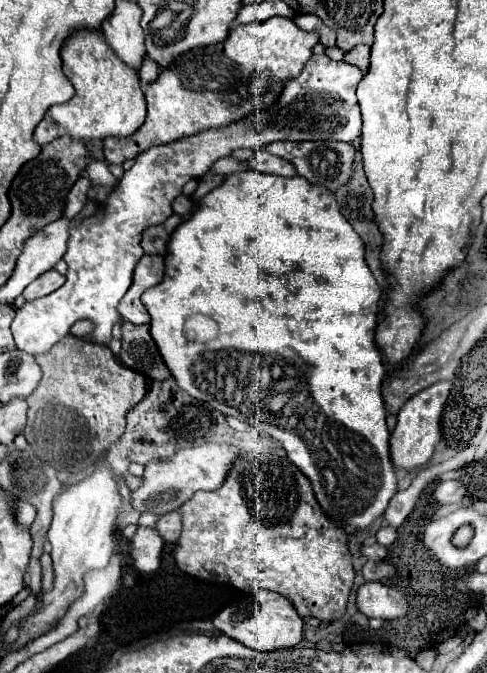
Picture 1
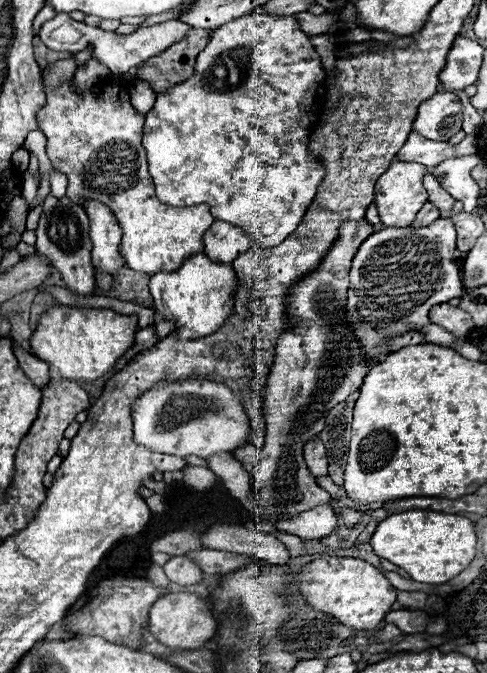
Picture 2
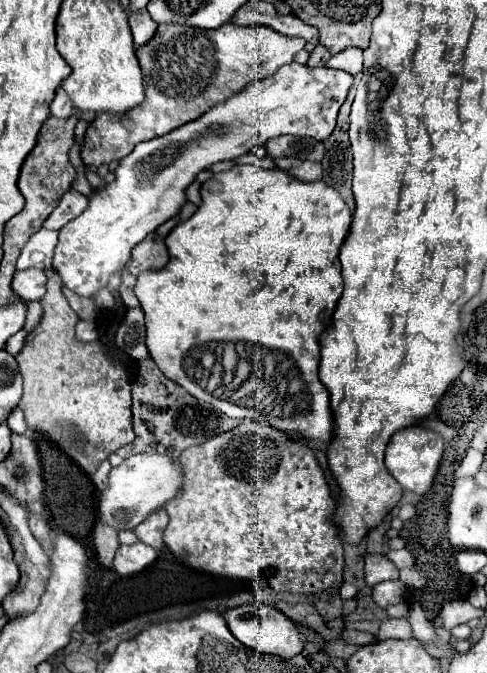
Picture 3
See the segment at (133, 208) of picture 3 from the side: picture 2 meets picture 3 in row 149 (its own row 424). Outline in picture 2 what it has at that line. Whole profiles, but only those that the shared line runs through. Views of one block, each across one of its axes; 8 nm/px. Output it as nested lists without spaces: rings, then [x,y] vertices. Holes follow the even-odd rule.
[[[208,380],[160,382],[132,406],[134,440],[154,452],[174,456],[208,458],[218,452],[234,452],[250,442],[252,424],[236,390]]]

